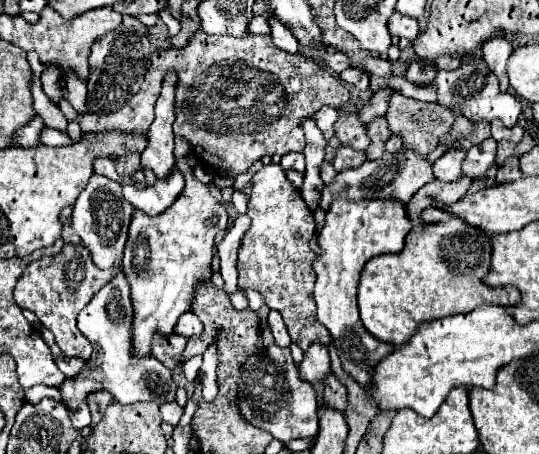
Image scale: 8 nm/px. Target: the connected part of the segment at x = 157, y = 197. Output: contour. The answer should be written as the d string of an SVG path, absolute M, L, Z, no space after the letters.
M174 171L168 181L156 181L152 187L144 187L144 189L138 189L134 185L124 185L122 193L124 193L124 199L134 205L134 209L154 217L166 211L176 201L184 186L185 180L182 173Z

